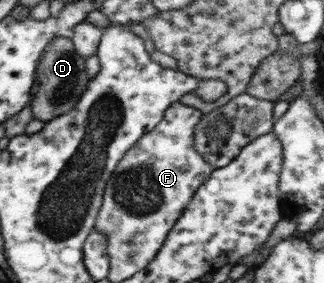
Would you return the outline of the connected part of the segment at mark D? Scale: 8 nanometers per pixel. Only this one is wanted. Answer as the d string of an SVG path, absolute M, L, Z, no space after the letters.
M67 34L57 35L53 43L48 45L46 51L40 56L40 62L36 69L39 91L31 103L34 119L49 122L71 112L77 106L79 98L89 84L89 77L85 72L85 60L75 51L72 38L69 38Z

